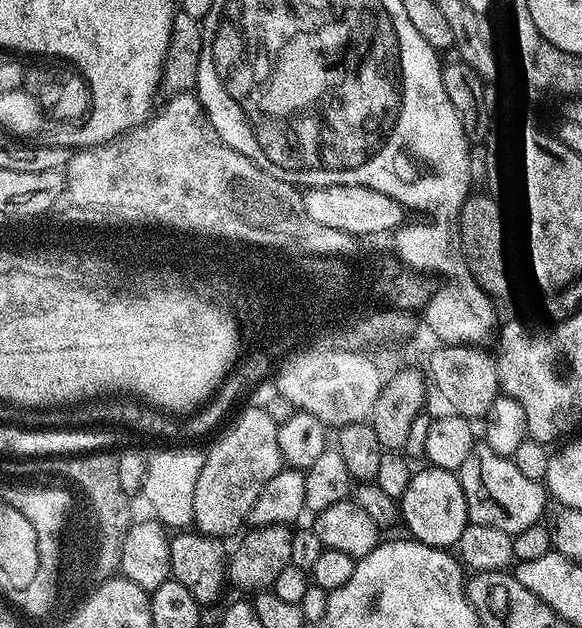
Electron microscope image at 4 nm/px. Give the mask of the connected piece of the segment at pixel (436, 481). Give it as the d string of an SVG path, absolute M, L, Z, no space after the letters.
M423 466L423 469L412 471L411 481L401 498L401 520L407 523L407 528L414 539L434 548L450 549L458 545L461 530L468 524L467 503L461 490L458 475L449 470Z

